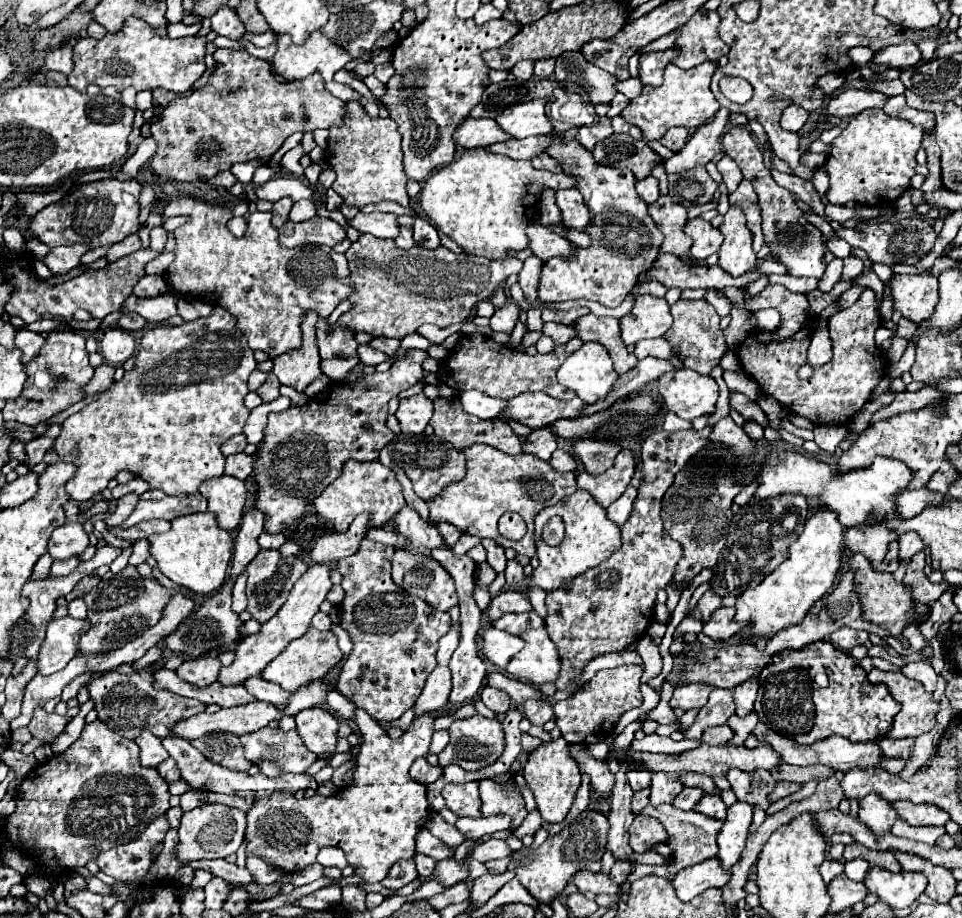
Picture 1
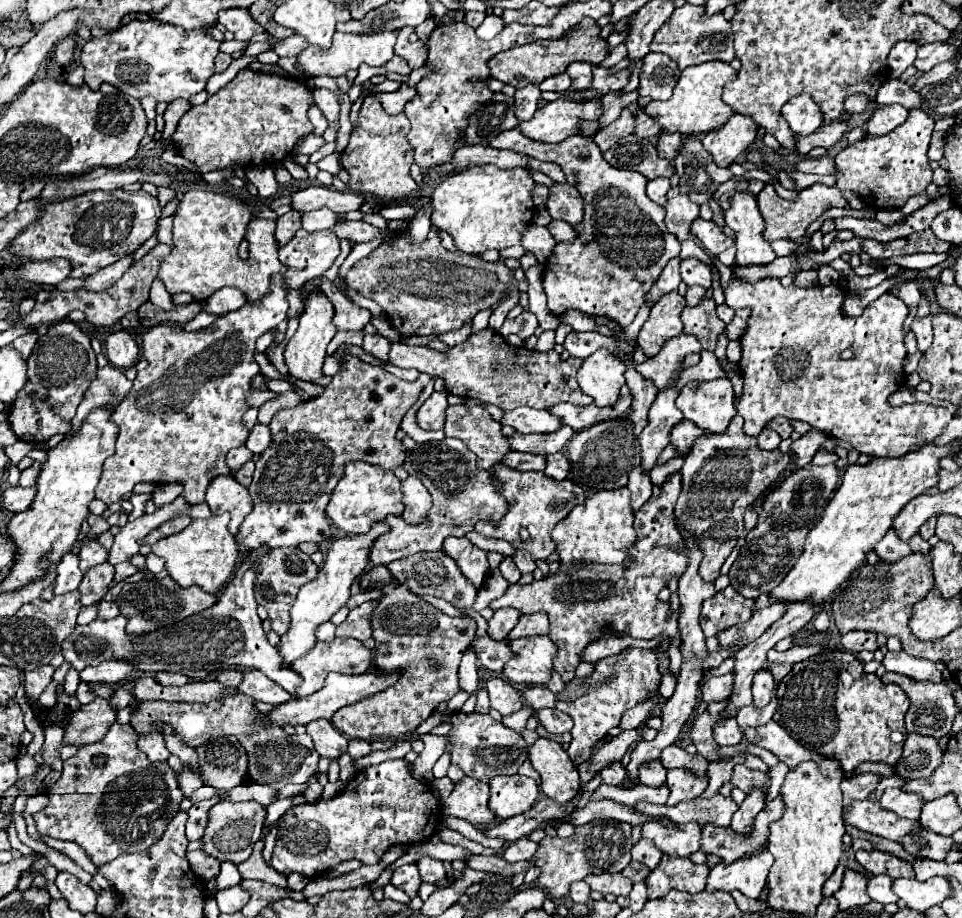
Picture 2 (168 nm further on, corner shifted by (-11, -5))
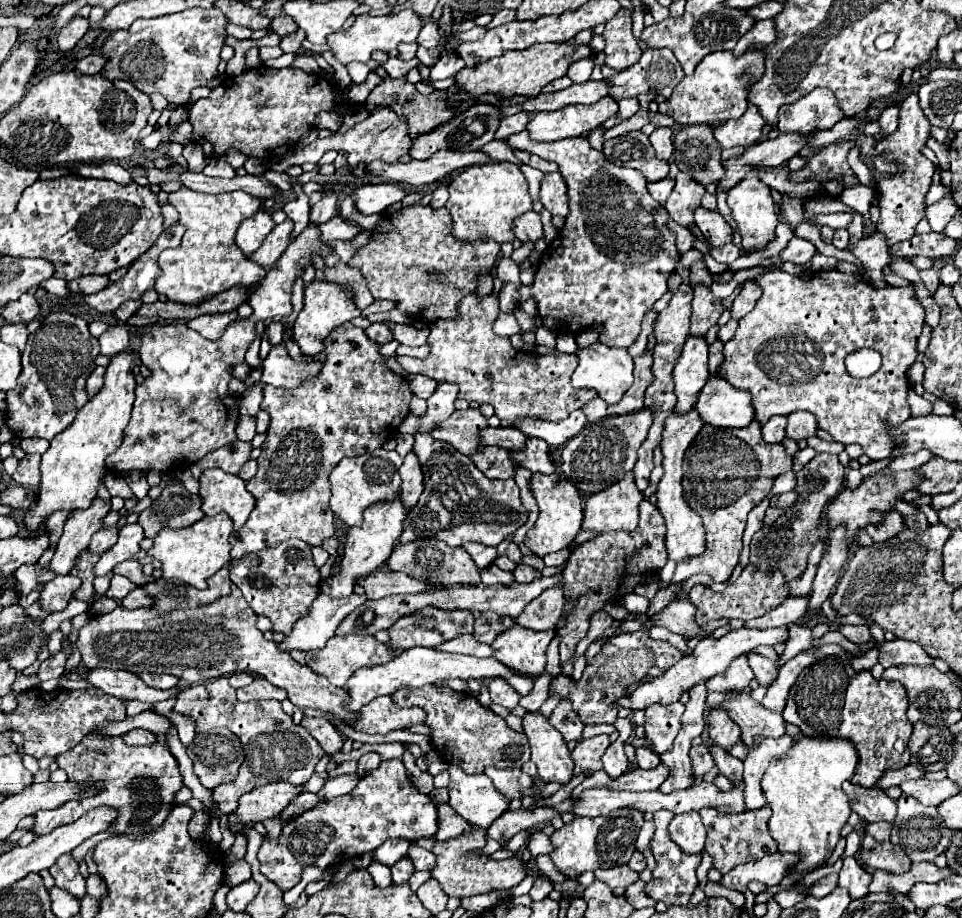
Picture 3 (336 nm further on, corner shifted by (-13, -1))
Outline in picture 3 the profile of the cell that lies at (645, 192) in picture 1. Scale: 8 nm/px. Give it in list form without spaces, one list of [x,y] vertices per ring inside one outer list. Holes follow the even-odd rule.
[[[667,176],[665,180],[649,182],[649,184],[647,184],[647,190],[649,190],[649,194],[651,194],[657,202],[661,202],[661,204],[663,204],[663,202],[669,198],[671,190],[673,190],[673,178],[671,178],[671,176]]]

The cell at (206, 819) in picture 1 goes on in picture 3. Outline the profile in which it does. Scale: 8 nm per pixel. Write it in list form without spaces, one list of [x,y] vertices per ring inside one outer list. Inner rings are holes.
[[[273,782],[255,788],[249,794],[243,794],[239,798],[239,808],[229,814],[231,830],[241,832],[243,822],[263,822],[265,818],[279,816],[289,802],[293,802],[301,792],[305,792],[303,784],[291,784],[291,782]]]

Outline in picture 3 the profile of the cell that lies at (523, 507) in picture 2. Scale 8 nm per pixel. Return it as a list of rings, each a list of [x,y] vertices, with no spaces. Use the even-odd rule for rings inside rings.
[[[533,474],[531,480],[531,490],[533,496],[537,500],[539,506],[539,518],[535,522],[535,526],[527,532],[525,544],[529,546],[529,550],[535,556],[545,556],[549,552],[557,552],[563,548],[569,548],[569,544],[575,540],[575,536],[581,530],[581,522],[583,522],[583,504],[581,504],[581,496],[577,492],[577,488],[565,480],[561,474]]]

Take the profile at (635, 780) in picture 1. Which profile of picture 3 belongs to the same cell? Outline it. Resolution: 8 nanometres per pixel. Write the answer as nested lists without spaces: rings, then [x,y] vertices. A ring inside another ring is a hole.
[[[639,746],[635,750],[635,754],[637,754],[639,768],[655,768],[659,764],[659,756],[655,752],[651,752],[651,748],[647,748],[647,746]]]

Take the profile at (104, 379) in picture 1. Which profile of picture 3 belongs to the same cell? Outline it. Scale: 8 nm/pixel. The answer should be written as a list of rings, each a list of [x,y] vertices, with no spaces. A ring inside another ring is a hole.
[[[97,366],[91,372],[91,376],[87,378],[87,394],[89,394],[89,398],[93,398],[101,390],[101,386],[103,386],[103,372],[105,372],[105,368]]]

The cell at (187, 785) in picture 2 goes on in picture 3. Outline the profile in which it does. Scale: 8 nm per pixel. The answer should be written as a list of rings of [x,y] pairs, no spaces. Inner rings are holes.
[[[169,712],[167,718],[173,722],[173,726],[179,730],[179,738],[181,742],[187,746],[191,744],[193,736],[195,736],[195,722],[189,718],[189,716],[183,716],[179,712]]]

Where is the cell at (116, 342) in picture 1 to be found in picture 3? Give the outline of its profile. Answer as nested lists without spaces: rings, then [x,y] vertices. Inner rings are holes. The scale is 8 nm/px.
[[[117,324],[99,336],[99,344],[101,354],[111,358],[129,346],[129,330],[125,328],[125,324]]]

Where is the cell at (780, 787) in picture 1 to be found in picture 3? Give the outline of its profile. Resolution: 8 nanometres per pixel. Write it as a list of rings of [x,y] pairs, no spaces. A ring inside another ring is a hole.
[[[763,806],[759,810],[747,810],[743,814],[723,814],[715,808],[703,808],[701,820],[707,828],[707,846],[705,850],[713,856],[713,866],[721,872],[727,874],[731,868],[739,864],[747,864],[751,860],[761,860],[767,854],[777,852],[777,844],[769,834],[769,818],[771,818],[771,808]]]

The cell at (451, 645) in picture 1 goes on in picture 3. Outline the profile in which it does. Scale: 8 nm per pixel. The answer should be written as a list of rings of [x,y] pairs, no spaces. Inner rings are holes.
[[[491,564],[481,570],[481,582],[487,586],[491,586],[491,584],[505,584],[507,586],[507,584],[515,582],[515,576],[511,572],[503,572],[495,564]]]

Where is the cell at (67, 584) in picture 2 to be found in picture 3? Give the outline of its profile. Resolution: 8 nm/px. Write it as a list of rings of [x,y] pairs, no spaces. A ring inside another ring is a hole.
[[[69,574],[67,576],[55,576],[41,590],[41,596],[39,596],[41,608],[49,610],[49,612],[63,610],[79,586],[81,586],[81,580],[75,576],[69,576]]]

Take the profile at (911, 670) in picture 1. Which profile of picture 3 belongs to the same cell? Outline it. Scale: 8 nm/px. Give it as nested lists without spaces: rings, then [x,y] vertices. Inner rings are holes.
[[[893,638],[879,646],[879,664],[883,668],[899,664],[933,664],[933,658],[927,652],[923,652],[919,644]]]

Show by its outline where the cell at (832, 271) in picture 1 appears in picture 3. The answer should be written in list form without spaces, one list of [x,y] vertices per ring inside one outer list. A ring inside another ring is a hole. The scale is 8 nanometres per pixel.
[[[853,213],[853,219],[847,227],[847,231],[850,236],[850,242],[853,244],[863,238],[863,219],[858,213]]]

